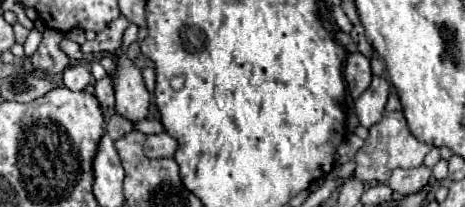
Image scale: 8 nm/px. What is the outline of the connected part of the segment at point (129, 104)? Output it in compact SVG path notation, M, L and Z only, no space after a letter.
M126 55L118 59L118 75L114 77L114 87L118 115L126 117L132 123L138 123L148 117L150 93L144 87L140 69L136 69Z

